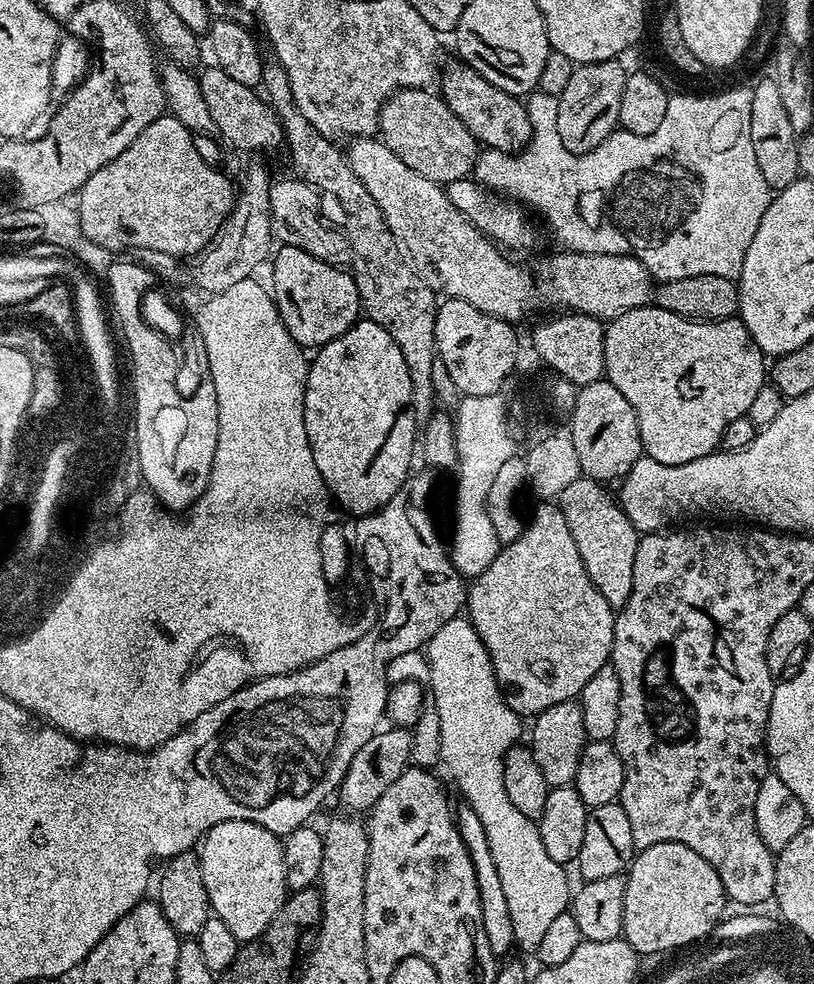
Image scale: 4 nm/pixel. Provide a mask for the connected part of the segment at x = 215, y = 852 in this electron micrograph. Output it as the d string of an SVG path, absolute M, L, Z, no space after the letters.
M227 820L204 833L198 855L202 880L206 882L206 894L215 916L226 922L236 940L258 939L286 899L288 883L281 837L249 820Z

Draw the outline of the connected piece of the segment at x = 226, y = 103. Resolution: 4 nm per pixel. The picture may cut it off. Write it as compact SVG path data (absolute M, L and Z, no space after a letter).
M215 66L201 67L198 79L202 86L202 98L206 98L206 110L210 110L216 131L225 141L228 139L234 147L244 152L272 152L279 144L281 147L285 143L280 117L256 88L247 88L242 86L242 82L234 82L226 70Z

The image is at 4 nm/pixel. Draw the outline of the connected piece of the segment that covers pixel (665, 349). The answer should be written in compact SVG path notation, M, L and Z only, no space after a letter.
M645 306L618 314L618 318L607 321L604 330L604 376L634 406L643 455L659 464L678 466L717 451L723 432L735 419L748 413L750 402L766 383L764 363L764 353L738 318L701 322Z

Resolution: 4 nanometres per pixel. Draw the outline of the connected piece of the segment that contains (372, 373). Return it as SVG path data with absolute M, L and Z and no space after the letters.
M361 318L356 325L346 334L334 338L330 342L320 345L315 349L308 365L308 381L304 383L304 421L306 422L306 438L310 442L310 450L314 454L314 466L318 466L318 474L322 474L324 485L328 487L331 499L336 500L348 512L353 512L353 517L366 516L370 512L377 512L380 507L390 502L394 494L399 490L404 481L408 479L412 468L412 451L418 448L418 425L416 415L412 413L412 387L410 386L410 370L406 366L406 358L402 358L402 350L398 350L398 342L378 326L378 322Z

